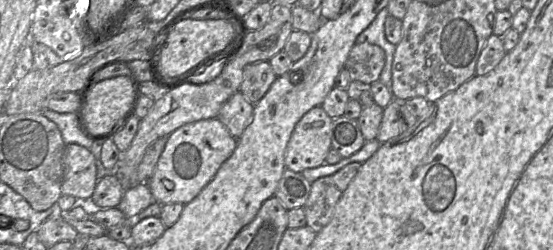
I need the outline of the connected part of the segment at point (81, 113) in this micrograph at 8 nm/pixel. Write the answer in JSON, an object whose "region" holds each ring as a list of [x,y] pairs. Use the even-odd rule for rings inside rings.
{"region":[[[126,76],[94,80],[83,89],[76,110],[83,129],[89,133],[109,131],[132,98],[132,84]]]}

